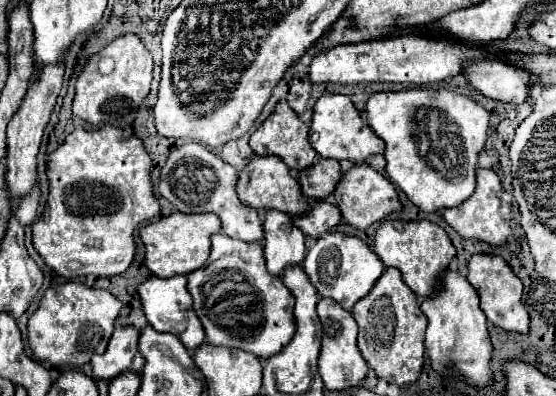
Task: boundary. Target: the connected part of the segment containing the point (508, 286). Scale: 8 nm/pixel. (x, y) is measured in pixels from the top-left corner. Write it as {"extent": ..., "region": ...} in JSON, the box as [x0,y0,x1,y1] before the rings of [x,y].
{"extent":[467,255,529,333],"region":[[[473,255],[469,259],[467,281],[477,291],[479,299],[481,299],[481,309],[493,325],[497,325],[505,331],[515,331],[515,333],[527,333],[529,331],[529,313],[525,311],[525,307],[521,303],[523,285],[517,279],[517,275],[511,271],[511,267],[505,263],[503,257]]]}

